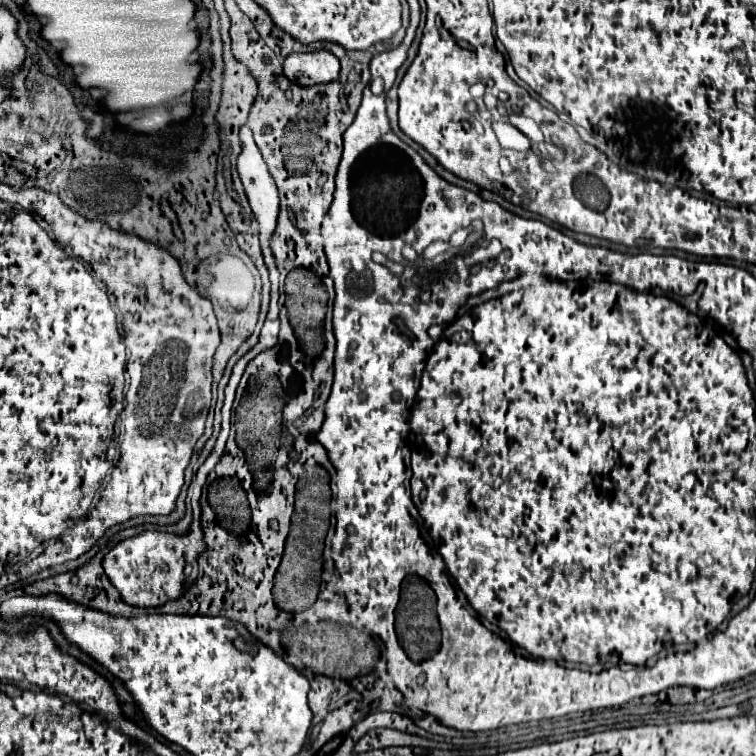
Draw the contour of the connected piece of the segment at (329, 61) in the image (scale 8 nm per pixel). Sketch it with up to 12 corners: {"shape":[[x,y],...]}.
{"shape":[[329,49],[291,53],[283,73],[299,85],[329,83],[339,59]]}

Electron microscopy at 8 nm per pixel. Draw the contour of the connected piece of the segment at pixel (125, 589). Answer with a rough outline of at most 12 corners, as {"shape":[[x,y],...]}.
{"shape":[[199,519],[185,533],[117,543],[104,572],[123,601],[157,607],[197,579]]}

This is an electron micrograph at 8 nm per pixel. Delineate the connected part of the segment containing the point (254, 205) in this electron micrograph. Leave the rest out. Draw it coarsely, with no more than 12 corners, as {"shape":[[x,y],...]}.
{"shape":[[247,125],[239,129],[237,171],[259,223],[267,265],[279,213],[273,177]]}

